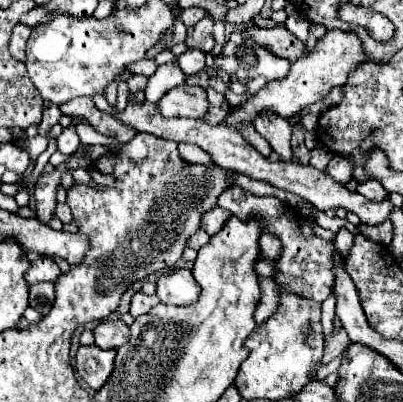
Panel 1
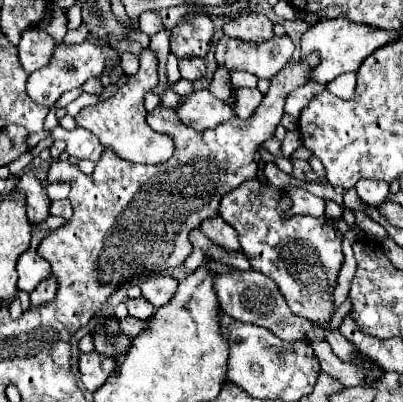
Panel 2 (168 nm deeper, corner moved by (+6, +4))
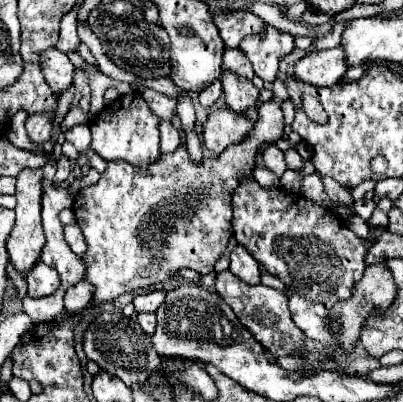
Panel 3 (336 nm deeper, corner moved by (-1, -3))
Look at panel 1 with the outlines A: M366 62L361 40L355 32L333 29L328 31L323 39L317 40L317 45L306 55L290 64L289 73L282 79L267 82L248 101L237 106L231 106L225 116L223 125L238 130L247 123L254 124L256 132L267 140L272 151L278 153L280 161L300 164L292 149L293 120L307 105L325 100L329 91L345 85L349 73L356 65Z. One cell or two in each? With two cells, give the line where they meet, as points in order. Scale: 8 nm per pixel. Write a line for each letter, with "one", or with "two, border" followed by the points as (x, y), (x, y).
A: two, border (292, 121), (274, 112), (264, 111), (253, 121), (254, 123)

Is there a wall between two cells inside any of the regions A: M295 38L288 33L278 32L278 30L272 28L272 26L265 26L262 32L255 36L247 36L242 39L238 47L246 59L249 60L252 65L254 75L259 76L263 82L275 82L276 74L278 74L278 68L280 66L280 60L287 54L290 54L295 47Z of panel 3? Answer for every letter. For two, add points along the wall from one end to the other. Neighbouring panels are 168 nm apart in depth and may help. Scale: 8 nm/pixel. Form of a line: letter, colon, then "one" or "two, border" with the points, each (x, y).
A: one

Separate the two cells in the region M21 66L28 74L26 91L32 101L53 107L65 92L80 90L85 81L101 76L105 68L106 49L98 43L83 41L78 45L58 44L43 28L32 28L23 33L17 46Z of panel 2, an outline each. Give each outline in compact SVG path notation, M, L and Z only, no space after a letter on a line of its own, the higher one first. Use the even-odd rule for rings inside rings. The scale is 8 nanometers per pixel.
M32 28L23 33L18 55L27 74L34 73L50 64L58 43L43 28Z
M83 41L78 45L67 46L63 42L56 45L53 58L48 65L34 73L28 74L26 91L32 101L44 107L53 107L55 102L65 92L74 89L80 90L85 81L92 77L101 76L105 68L106 49L98 43Z

